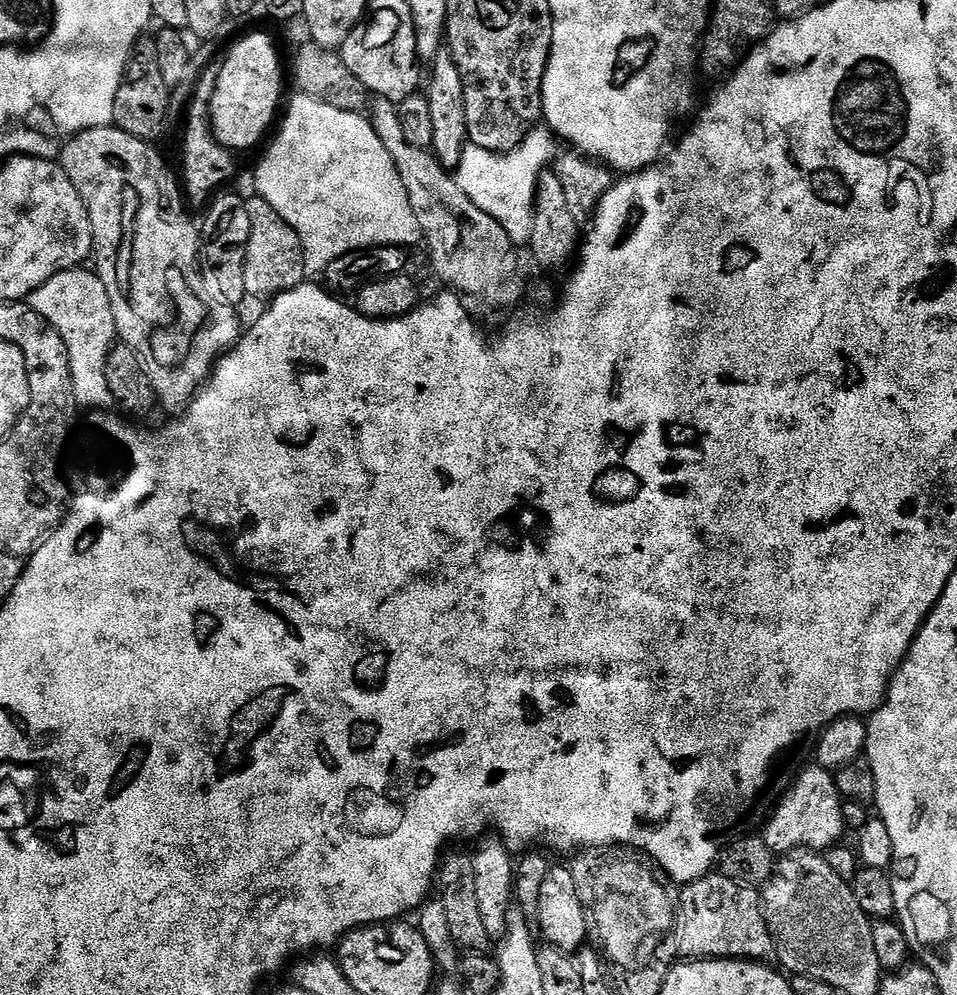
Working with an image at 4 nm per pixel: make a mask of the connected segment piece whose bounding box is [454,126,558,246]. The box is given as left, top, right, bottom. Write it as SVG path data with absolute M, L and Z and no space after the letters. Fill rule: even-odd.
M537 126L517 148L509 152L491 152L471 142L464 146L460 167L454 172L456 181L462 186L462 194L466 194L478 210L490 214L490 218L506 230L514 246L527 245L534 230L538 178L555 161L558 155L556 144L558 140L551 128Z

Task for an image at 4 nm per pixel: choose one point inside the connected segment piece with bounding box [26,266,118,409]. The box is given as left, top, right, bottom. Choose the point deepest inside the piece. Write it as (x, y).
(75, 302)

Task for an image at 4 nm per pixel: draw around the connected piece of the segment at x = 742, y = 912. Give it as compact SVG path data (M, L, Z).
M709 874L678 892L674 948L688 960L755 960L768 962L774 949L764 912L760 909L761 893L743 888L738 882L719 874Z

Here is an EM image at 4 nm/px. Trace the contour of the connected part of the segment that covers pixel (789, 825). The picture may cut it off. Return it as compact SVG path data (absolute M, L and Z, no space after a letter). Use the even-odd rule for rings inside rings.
M801 767L789 789L773 807L762 828L762 839L774 854L787 854L800 849L823 853L825 849L839 845L846 836L842 806L836 777L827 768Z

